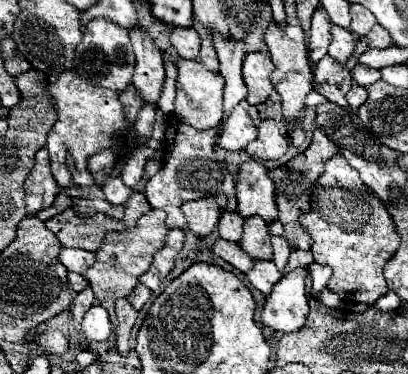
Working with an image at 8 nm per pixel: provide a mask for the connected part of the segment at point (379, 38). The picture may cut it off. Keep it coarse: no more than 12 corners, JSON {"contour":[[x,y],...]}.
{"contour":[[380,24],[366,36],[370,48],[392,46],[390,34]]}

